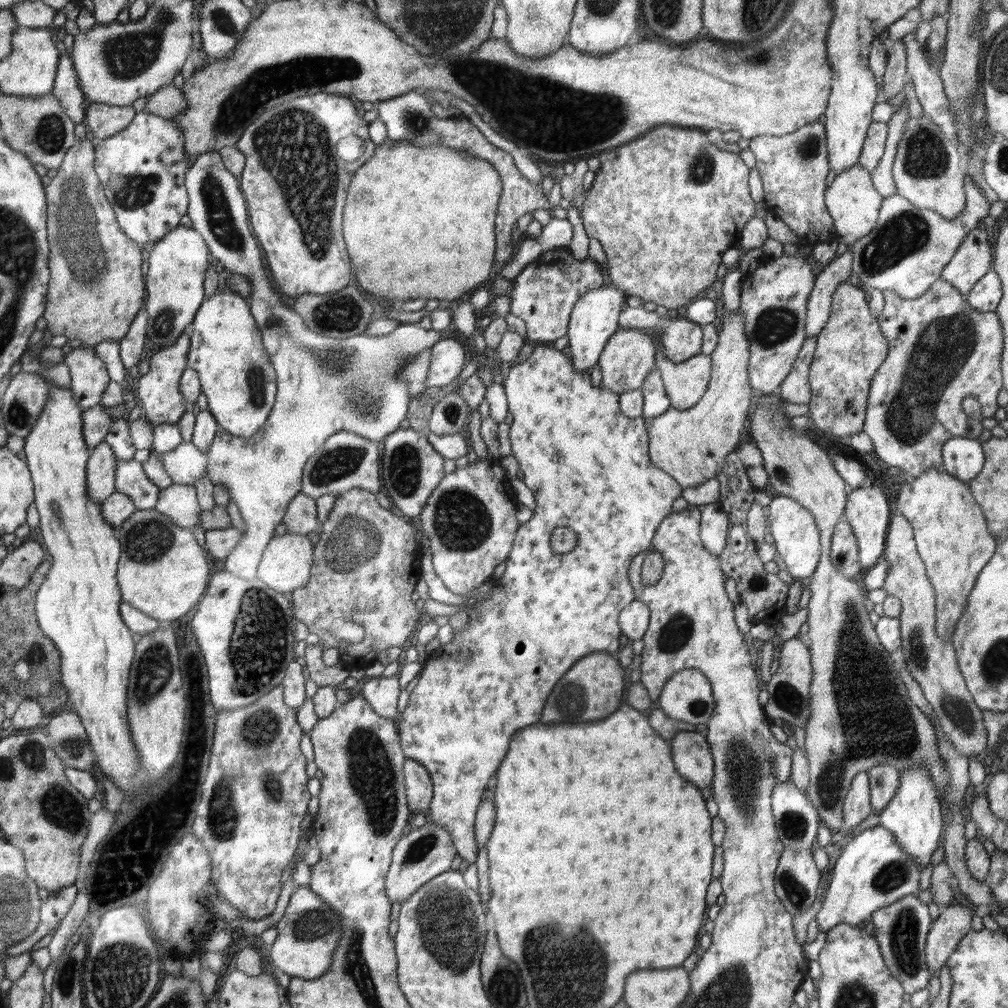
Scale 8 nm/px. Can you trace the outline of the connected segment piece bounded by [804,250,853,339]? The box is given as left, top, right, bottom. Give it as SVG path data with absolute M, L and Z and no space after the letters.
M848 250L834 257L815 277L815 285L806 304L806 339L816 337L824 329L830 315L834 291L843 282L853 281L852 265L853 256Z

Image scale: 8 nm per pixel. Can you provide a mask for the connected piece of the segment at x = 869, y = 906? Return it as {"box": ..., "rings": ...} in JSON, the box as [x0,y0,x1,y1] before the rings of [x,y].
{"box":[818,826,922,932],"rings":[[[875,826],[855,836],[842,850],[834,873],[829,874],[829,885],[818,912],[818,928],[827,932],[841,923],[857,927],[871,920],[872,914],[900,898],[919,892],[922,869],[898,846],[896,838],[883,826]]]}

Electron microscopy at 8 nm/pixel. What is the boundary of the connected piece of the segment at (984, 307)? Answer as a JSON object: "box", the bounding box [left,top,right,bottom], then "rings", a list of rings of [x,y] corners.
{"box":[964,268,1002,312],"rings":[[[992,268],[976,282],[964,298],[970,307],[978,312],[994,312],[1002,299],[1002,295],[1000,277]]]}

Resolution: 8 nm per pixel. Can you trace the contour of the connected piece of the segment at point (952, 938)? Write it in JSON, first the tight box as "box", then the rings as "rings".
{"box":[925,903,977,975],"rings":[[[954,903],[942,908],[940,916],[931,922],[925,944],[925,961],[930,975],[939,974],[960,939],[970,932],[973,916],[977,914],[971,908]]]}

